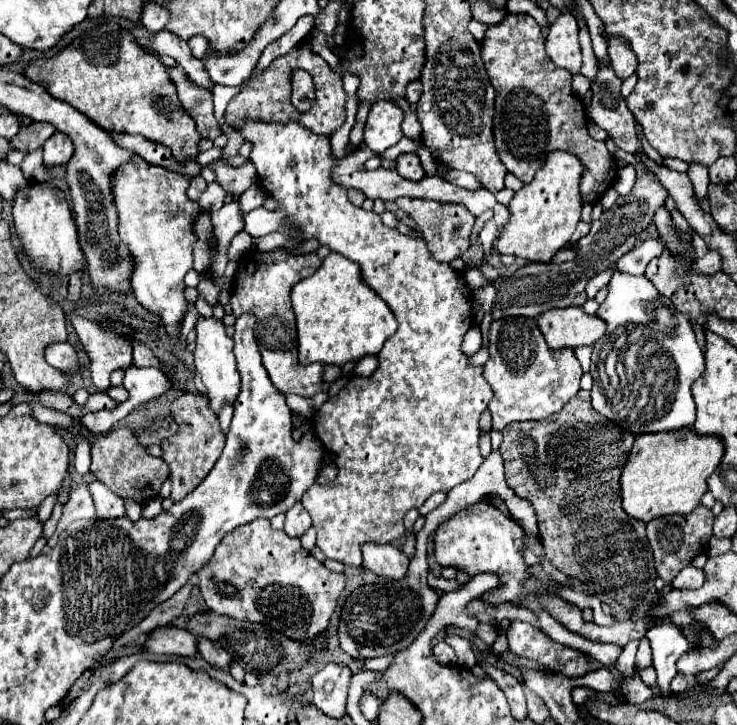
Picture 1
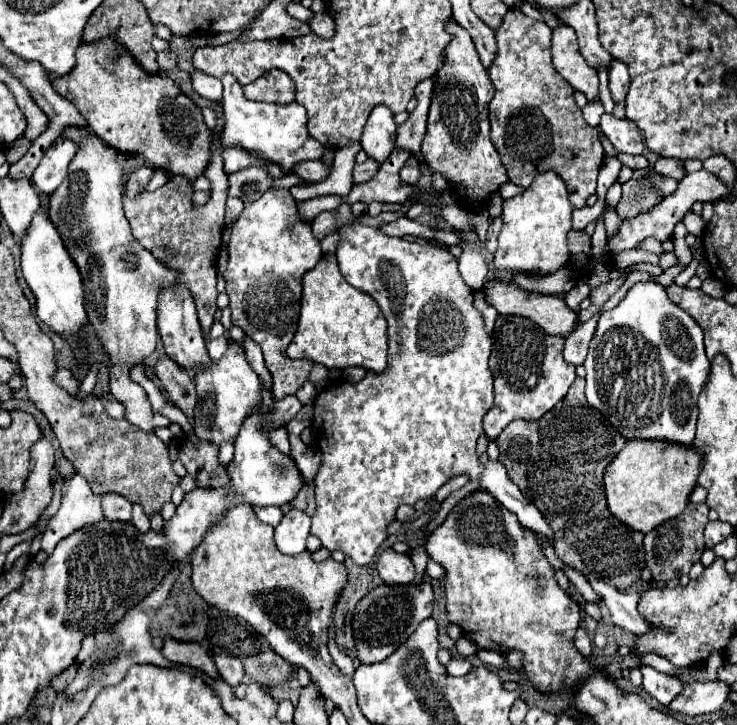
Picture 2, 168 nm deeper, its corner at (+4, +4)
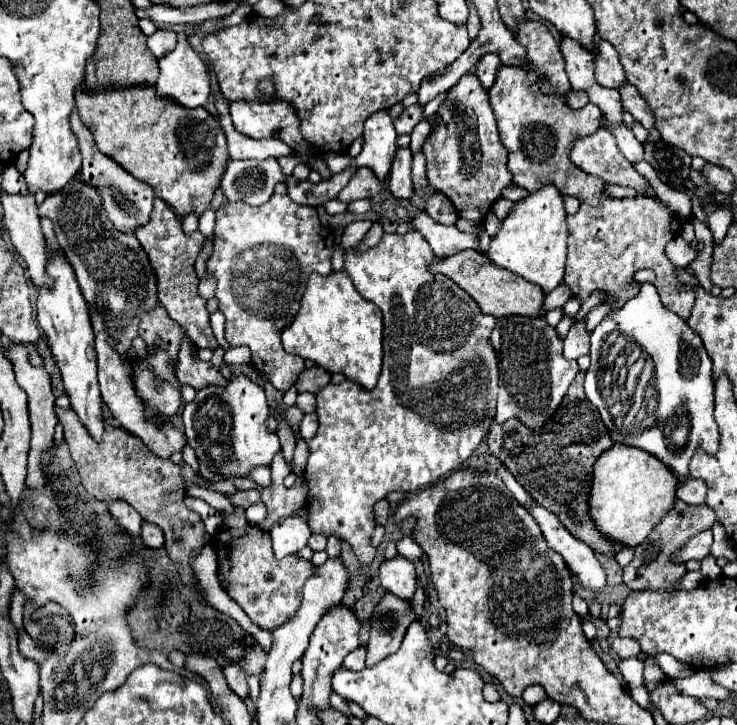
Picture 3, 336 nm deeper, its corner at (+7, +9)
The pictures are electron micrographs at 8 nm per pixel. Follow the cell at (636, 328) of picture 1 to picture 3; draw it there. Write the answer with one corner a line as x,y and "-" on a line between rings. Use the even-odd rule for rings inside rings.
641,283
641,289
635,297
631,297
621,309
617,309
615,313
609,313
597,327
595,331
591,333
591,351
589,351
589,357
591,357
591,367
587,369
585,373
585,395
587,399
597,407
597,411
601,413
601,419
605,423
605,427
609,429
609,435
613,437
615,443
623,443
623,445
631,445
631,447
639,447
655,457
659,457
667,467
671,467
679,481
685,481
687,477
687,465
689,465
689,459
693,457
695,449
703,443
703,449
709,451
709,453
715,453
717,451
717,445
719,445
719,433
717,433
717,423
715,423
715,417
713,417
713,363
709,359
709,355
705,353
705,347
703,347
703,341
701,337
689,327
689,323
685,319
681,319
677,313
665,309
665,305
661,303
659,299
659,293
655,289
653,283

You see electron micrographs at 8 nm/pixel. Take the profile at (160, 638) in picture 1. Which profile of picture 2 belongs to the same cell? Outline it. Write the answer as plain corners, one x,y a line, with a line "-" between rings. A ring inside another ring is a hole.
166,640
162,654
172,662
180,666
192,666
208,674
210,678
220,678
214,660
210,654
196,642
176,642
176,640

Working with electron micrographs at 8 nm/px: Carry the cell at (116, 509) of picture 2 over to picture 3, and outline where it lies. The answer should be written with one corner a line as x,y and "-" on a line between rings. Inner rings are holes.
111,501
109,503
109,513
117,519
117,523
127,529
131,535
139,535
141,527
141,515
127,503
127,501

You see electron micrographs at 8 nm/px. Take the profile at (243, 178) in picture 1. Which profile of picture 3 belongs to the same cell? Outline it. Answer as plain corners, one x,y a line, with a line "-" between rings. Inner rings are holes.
71,113
71,129
79,139
79,147
81,147
81,155
83,155
83,167
81,167
81,179
89,185
93,185
95,189
99,189
101,197
103,197
103,207
109,215
109,219
113,221
113,225
117,225
117,229
135,229
137,225
145,223
149,219
151,207
153,207
153,189
135,179
133,175
129,175
125,169
121,169
113,159
109,159
107,155
103,155
93,139
93,133
83,125
81,117
77,113

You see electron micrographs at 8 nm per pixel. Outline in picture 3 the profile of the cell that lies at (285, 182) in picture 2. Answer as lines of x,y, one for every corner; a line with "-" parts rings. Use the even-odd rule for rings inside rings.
385,109
375,111
367,117
363,129
363,151
355,158
346,159
346,155
328,153
323,158
332,174
339,173
345,167
369,167
377,177
385,179
389,175
395,151
397,151
397,133
393,129
393,119

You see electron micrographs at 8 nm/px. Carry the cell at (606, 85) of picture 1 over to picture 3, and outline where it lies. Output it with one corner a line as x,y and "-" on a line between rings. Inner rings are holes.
625,123
613,125
613,127
609,127
609,131
611,131
611,135
615,137
619,151
621,151
631,163
643,161
643,145
635,139
633,131
631,131

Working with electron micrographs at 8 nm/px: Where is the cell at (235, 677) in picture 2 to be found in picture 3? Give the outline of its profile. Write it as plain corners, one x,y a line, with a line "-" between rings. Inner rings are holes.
235,663
225,665
225,667
223,667
223,673
225,673
225,677
227,677
229,687
231,687
239,697
247,697
247,695
249,695
247,673
245,673
239,665
235,665

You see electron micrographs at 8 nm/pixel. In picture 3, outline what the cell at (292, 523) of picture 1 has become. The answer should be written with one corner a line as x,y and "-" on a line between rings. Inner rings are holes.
299,515
277,521
269,533
273,537
273,551
277,559
301,551
307,545
307,539
311,537
305,519

